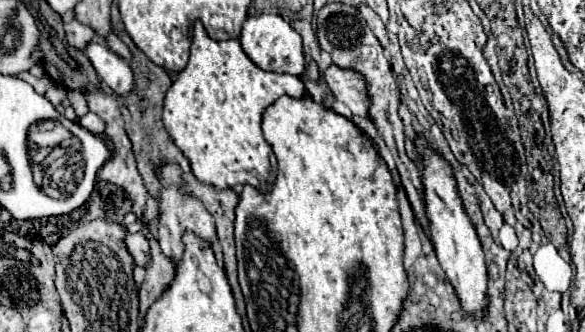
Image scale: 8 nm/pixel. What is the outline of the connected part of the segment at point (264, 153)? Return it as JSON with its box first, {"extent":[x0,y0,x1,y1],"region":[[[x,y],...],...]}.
{"extent":[163,21,305,191],"region":[[[195,21],[191,57],[187,67],[175,77],[165,97],[163,123],[173,143],[191,163],[193,175],[201,183],[209,183],[223,191],[235,185],[253,185],[267,191],[273,173],[273,151],[261,131],[261,115],[265,107],[279,97],[305,97],[303,81],[295,75],[267,73],[253,65],[237,39],[213,41],[201,21]]]}

